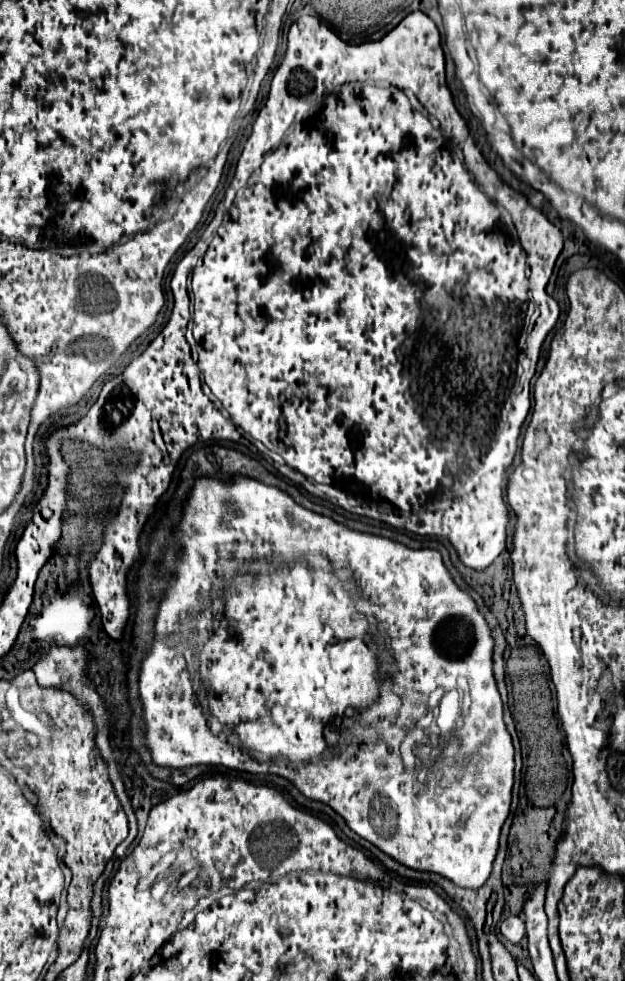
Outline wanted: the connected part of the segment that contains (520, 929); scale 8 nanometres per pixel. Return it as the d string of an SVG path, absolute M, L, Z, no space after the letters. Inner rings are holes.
M507 917L501 923L501 935L511 943L519 943L525 935L525 921L521 917Z

